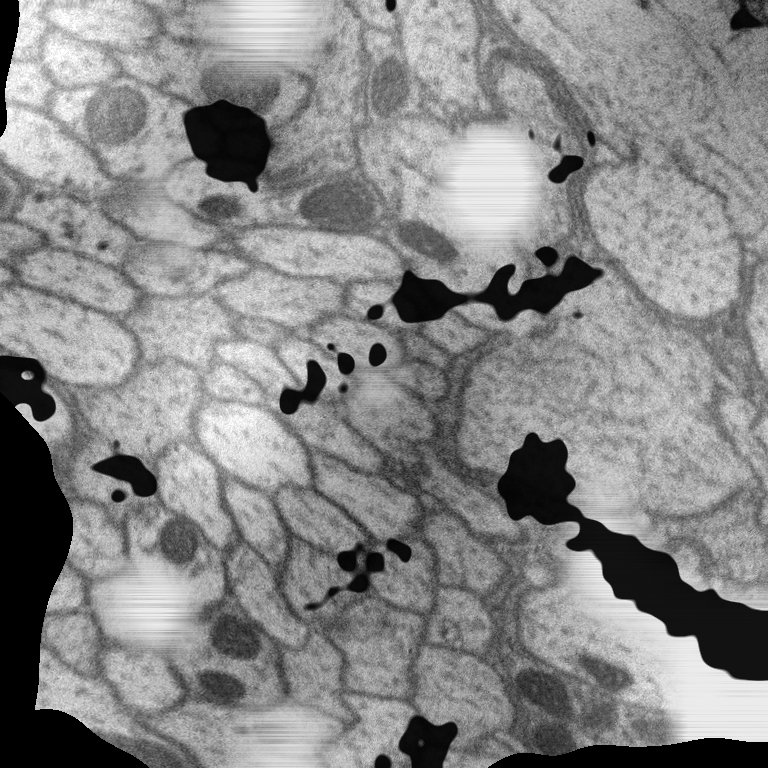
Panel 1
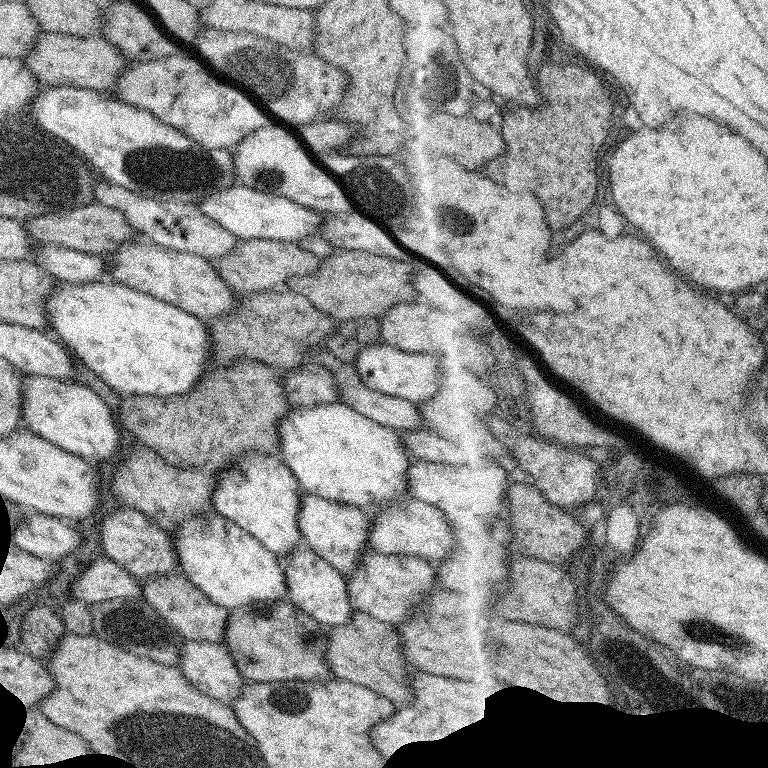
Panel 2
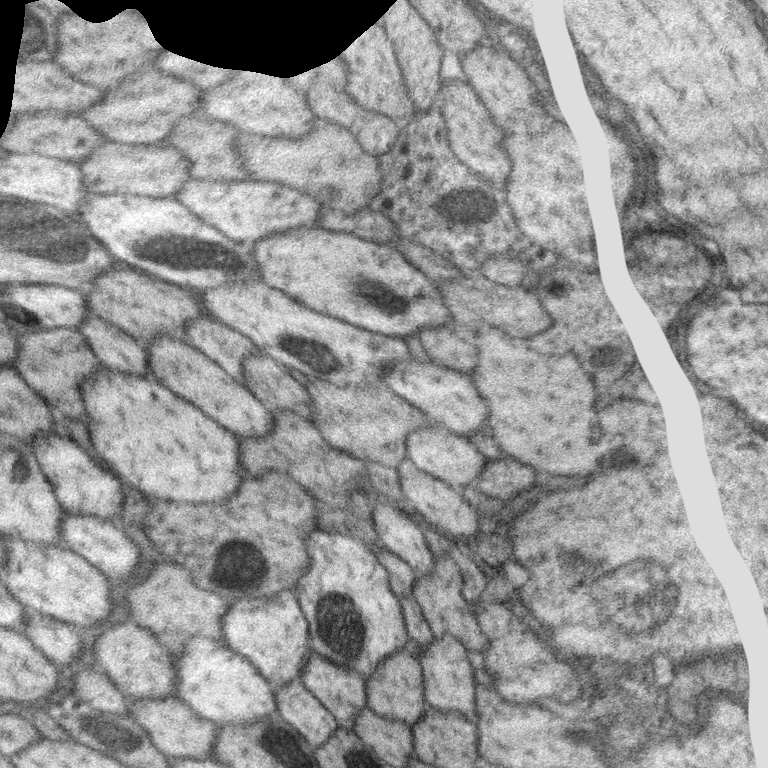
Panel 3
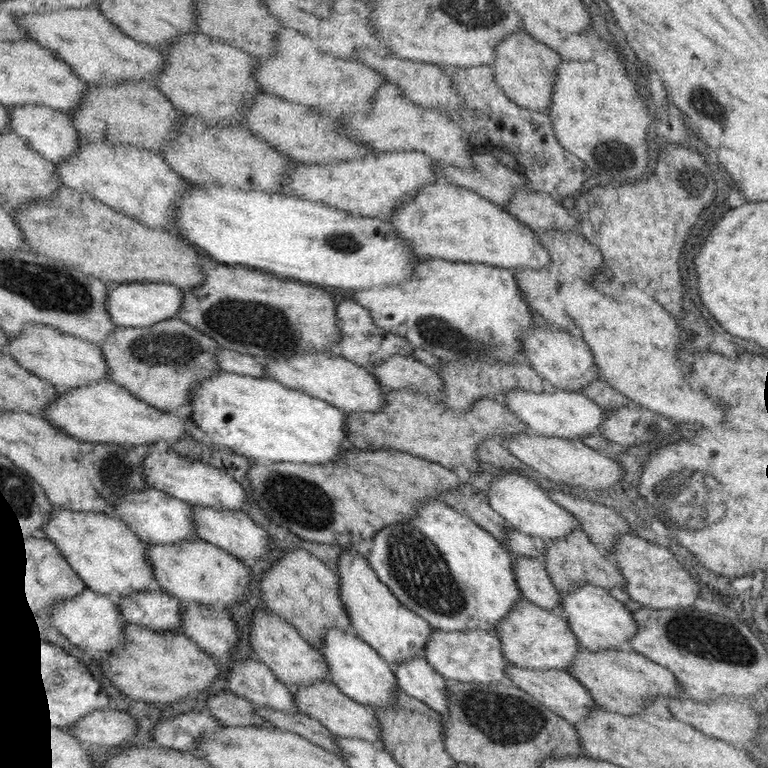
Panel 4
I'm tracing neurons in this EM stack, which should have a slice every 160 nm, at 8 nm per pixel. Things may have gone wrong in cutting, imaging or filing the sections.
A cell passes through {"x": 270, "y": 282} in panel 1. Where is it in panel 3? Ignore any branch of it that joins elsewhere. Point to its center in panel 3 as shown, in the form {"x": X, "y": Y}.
{"x": 371, "y": 425}

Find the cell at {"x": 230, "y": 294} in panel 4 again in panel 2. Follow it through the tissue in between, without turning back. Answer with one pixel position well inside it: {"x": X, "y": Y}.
{"x": 95, "y": 230}

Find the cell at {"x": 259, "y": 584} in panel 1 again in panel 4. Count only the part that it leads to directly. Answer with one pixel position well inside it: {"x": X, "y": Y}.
{"x": 418, "y": 679}

